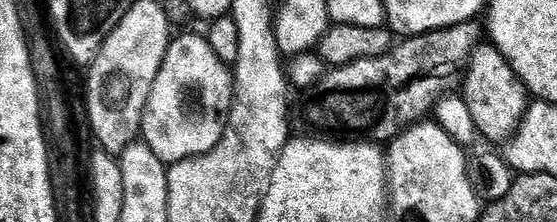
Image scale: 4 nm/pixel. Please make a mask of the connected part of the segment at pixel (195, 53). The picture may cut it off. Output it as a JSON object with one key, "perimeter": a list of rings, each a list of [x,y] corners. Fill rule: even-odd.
{"perimeter":[[[185,32],[169,40],[165,61],[155,78],[146,110],[143,114],[140,135],[144,144],[155,153],[165,165],[178,164],[187,158],[207,154],[223,138],[225,121],[233,105],[233,73],[216,56],[204,35],[196,36]]]}

